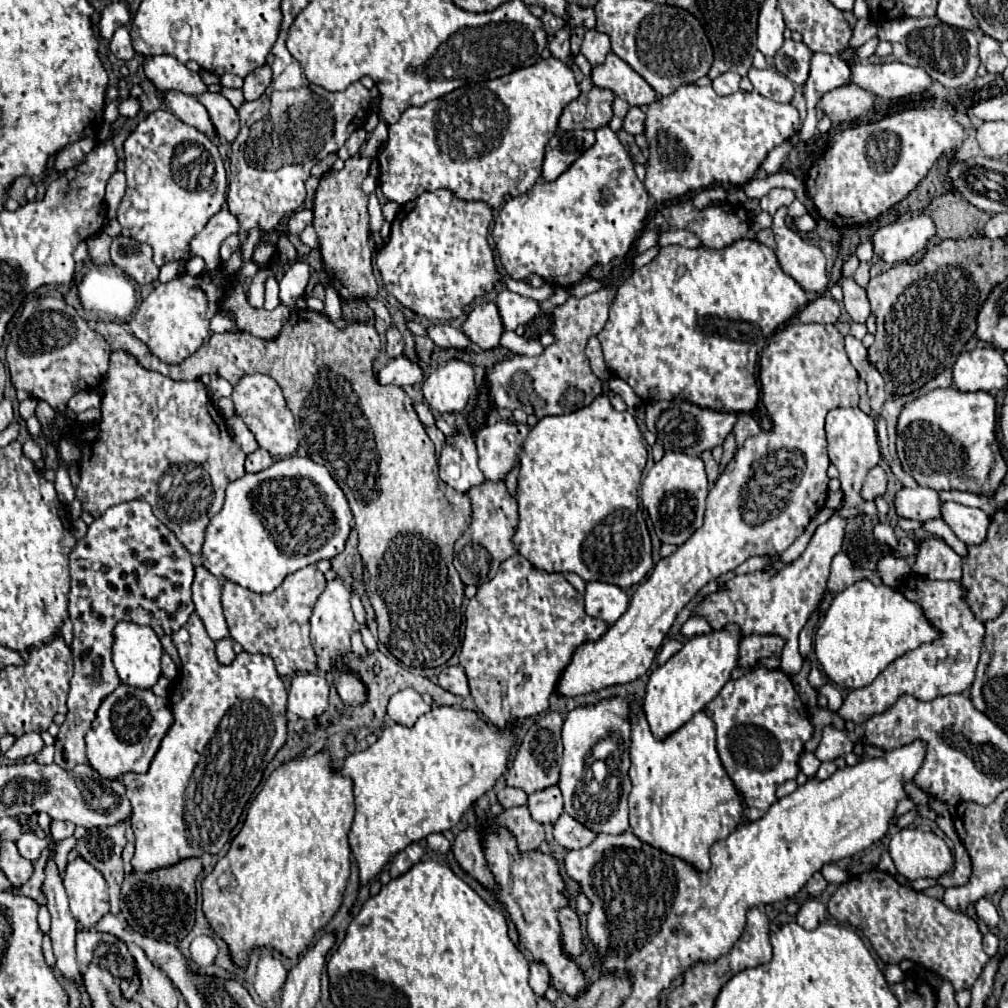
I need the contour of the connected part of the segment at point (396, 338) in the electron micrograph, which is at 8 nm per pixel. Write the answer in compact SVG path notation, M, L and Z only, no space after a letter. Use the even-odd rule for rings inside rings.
M388 327L386 333L386 353L389 358L402 355L404 350L403 338L396 327Z

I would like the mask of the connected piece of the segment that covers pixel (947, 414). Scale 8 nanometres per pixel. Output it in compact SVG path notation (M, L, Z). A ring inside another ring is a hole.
M955 387L935 389L907 403L897 425L897 455L905 473L913 475L921 487L935 491L973 491L993 493L1007 471L995 435L997 401L985 391L959 391ZM977 465L993 465L989 477L975 479L969 471Z

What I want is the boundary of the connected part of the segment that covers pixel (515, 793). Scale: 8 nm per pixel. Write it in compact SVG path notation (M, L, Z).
M505 787L503 791L499 791L499 803L505 807L505 809L511 809L511 807L521 807L527 803L527 793L523 789L517 789L517 787Z

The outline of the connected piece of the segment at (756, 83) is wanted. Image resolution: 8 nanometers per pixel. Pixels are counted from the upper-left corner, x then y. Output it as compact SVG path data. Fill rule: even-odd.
M751 67L749 79L751 79L751 83L753 83L753 87L759 95L763 95L767 99L773 99L777 103L791 103L791 99L795 95L793 83L775 69L755 69L755 67Z

